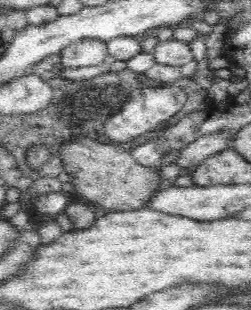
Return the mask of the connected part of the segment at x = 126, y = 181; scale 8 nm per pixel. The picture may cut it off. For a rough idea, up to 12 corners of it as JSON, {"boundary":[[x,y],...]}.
{"boundary":[[83,137],[57,153],[73,194],[114,212],[159,190],[158,169]]}

